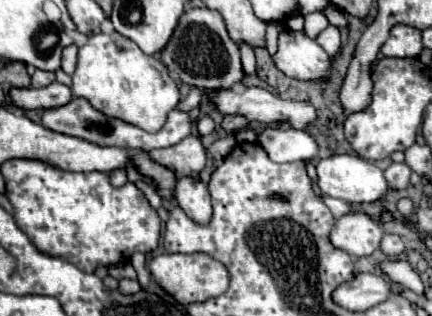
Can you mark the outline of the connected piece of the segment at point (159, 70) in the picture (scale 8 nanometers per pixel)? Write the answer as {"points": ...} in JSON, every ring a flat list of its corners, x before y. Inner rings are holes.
{"points":[[94,32,78,50,76,72,72,74,72,94,86,98,96,110,134,122,142,130,160,130,166,122,166,114,178,104,180,92,170,78,166,66,156,58,144,54,130,38,112,32]]}

